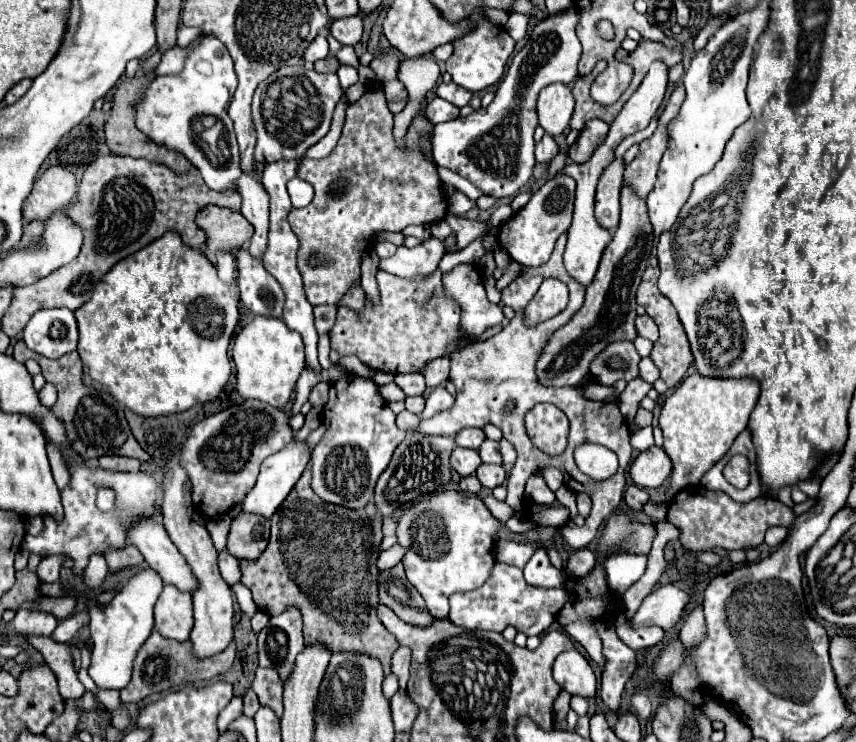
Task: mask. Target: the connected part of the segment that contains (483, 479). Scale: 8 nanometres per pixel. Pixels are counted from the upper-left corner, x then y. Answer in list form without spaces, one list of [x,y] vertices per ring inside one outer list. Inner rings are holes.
[[[481,464],[477,468],[475,476],[479,478],[481,486],[491,488],[491,490],[497,488],[497,486],[501,486],[501,484],[505,484],[505,478],[507,478],[503,466],[497,466],[497,464]]]

